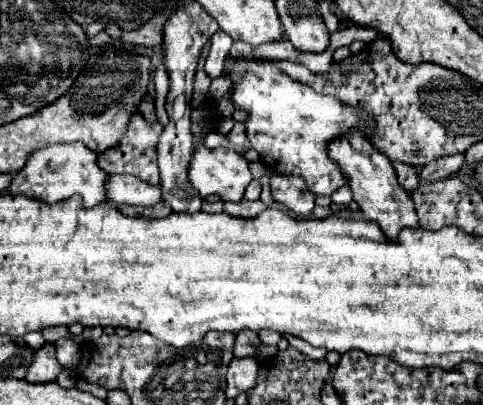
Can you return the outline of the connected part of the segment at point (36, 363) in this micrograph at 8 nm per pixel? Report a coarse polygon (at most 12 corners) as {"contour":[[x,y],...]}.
{"contour":[[53,344],[35,350],[25,380],[55,382],[63,368]]}

